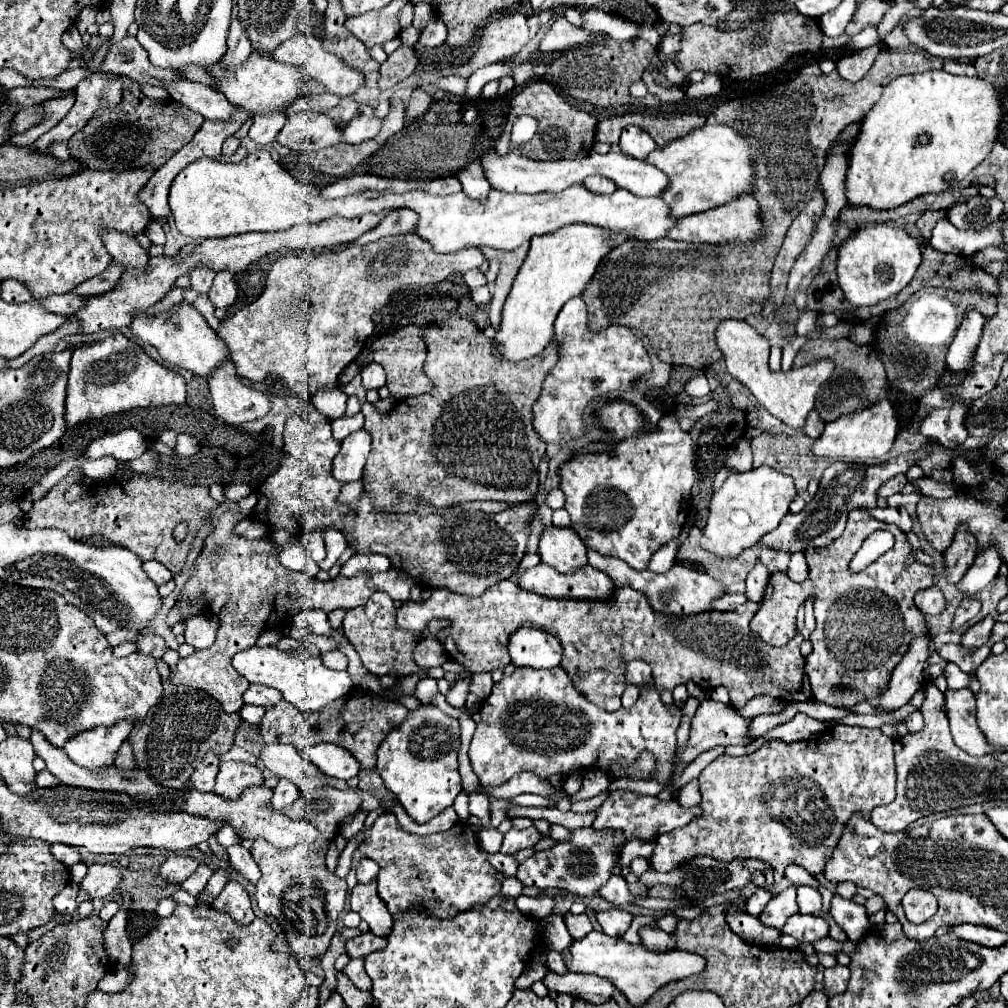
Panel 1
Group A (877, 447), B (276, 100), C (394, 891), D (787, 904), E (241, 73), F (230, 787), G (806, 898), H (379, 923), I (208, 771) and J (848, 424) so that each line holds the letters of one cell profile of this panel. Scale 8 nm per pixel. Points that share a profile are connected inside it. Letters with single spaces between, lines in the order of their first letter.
A J
B E
C
D
F
G
H
I

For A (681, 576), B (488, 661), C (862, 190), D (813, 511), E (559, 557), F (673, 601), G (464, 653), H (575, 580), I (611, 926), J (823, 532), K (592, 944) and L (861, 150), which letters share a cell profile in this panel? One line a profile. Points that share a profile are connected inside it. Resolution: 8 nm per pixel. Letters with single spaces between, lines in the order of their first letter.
A F
B G
C L
D J
E
H
I
K

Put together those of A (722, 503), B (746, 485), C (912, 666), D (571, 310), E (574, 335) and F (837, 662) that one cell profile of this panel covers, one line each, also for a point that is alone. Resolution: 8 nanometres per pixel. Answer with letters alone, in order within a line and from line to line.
A B
C
D E
F

